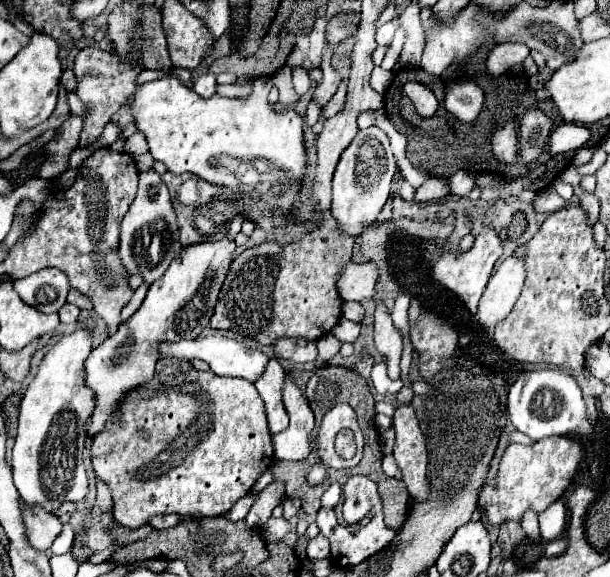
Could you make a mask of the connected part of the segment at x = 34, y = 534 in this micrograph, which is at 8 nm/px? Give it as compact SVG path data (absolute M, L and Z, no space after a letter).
M22 503L22 521L26 523L28 543L40 551L46 551L62 531L58 517L48 515L42 507L26 507L26 503Z

